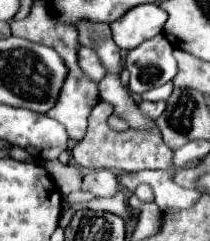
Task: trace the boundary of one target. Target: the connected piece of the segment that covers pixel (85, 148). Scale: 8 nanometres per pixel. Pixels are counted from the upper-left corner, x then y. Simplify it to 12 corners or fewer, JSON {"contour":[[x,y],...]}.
{"contour":[[98,101],[72,157],[86,169],[172,167],[156,129],[112,131]]}

